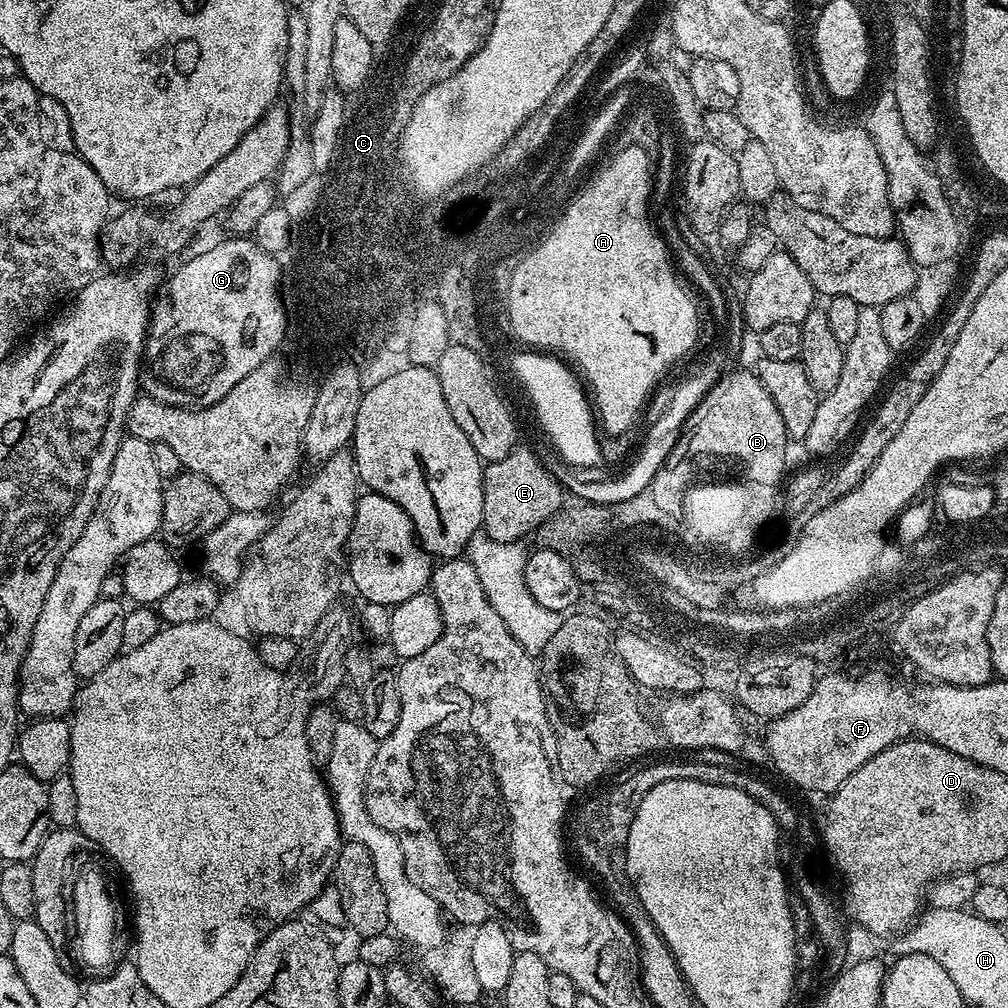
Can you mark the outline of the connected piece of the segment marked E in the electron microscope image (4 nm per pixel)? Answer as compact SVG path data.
M517 446L506 458L484 464L482 490L483 535L503 544L523 541L523 536L535 533L541 524L565 507L565 489L548 473L548 468L528 448Z

